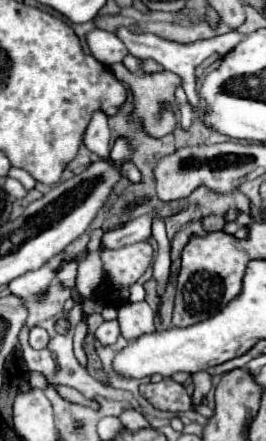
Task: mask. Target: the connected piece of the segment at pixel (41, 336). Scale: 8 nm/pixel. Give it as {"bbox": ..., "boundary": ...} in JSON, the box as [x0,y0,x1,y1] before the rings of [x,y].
{"bbox":[30,326,50,350],"boundary":[[[40,326],[30,328],[30,346],[34,350],[44,350],[44,348],[48,348],[48,344],[50,344],[50,334],[44,328],[40,328]]]}

